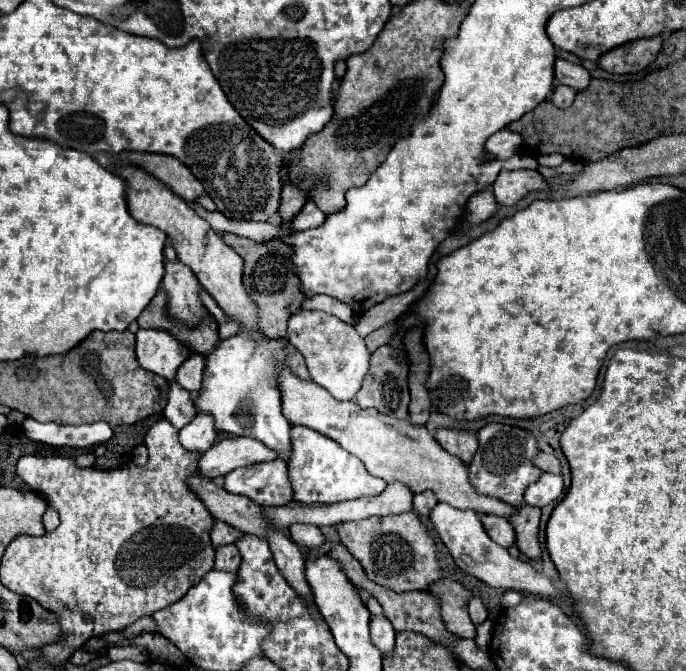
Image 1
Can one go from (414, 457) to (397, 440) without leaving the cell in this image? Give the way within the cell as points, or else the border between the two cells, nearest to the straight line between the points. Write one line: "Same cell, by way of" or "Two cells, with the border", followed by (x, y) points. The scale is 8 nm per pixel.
Same cell, by way of (403, 453)

